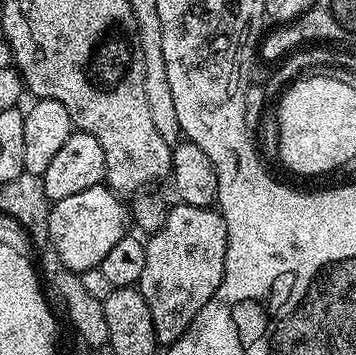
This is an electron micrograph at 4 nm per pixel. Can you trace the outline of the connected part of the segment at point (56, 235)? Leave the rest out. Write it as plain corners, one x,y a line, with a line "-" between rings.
103,183
90,186
90,190
81,190
79,194
70,194
70,198
55,201
51,209
48,219
50,248
56,251
65,269
77,274
98,268
106,253
130,232
129,205

